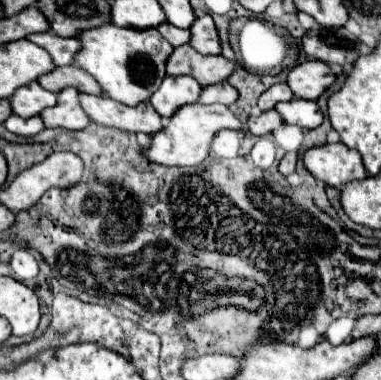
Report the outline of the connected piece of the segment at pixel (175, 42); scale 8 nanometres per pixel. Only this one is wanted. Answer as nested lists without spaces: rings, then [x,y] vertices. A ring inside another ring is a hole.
[[[169,23],[159,25],[159,33],[161,33],[173,47],[181,47],[181,45],[189,43],[189,39],[191,39],[191,35],[189,35],[187,29],[179,29],[179,27],[169,25]]]

